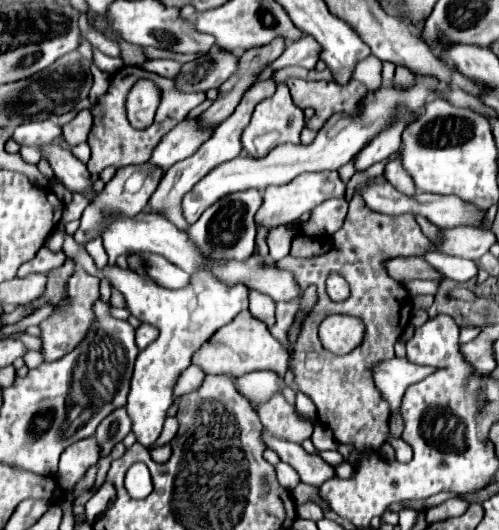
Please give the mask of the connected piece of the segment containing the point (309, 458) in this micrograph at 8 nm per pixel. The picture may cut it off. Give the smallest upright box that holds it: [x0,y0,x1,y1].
[262,434,334,488]

